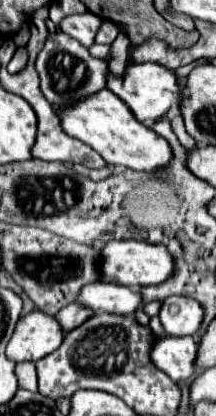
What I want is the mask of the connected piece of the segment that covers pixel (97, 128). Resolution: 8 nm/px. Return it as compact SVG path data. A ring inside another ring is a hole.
M109 90L85 96L81 104L73 104L73 108L65 108L65 112L61 112L61 108L55 108L55 112L61 120L61 128L69 136L91 146L109 164L125 166L131 170L155 172L167 166L171 160L169 144L161 136L157 136L151 128L137 122L135 116L129 112L129 108L125 108L125 104Z

